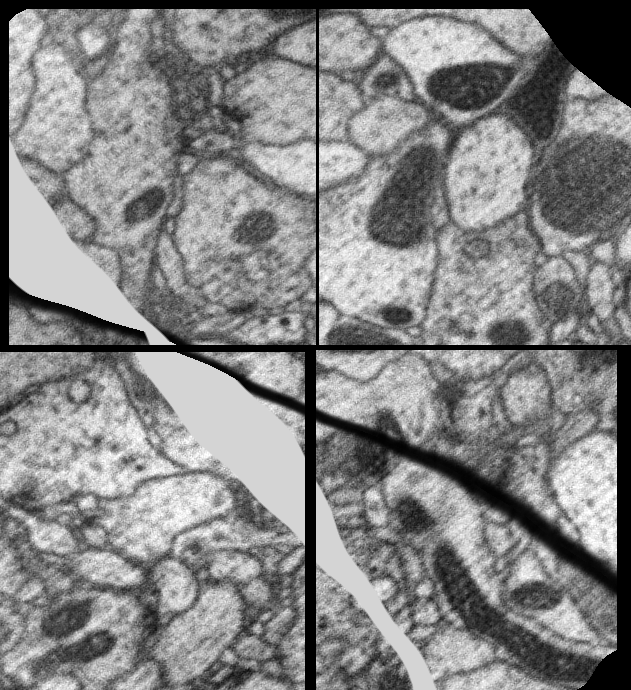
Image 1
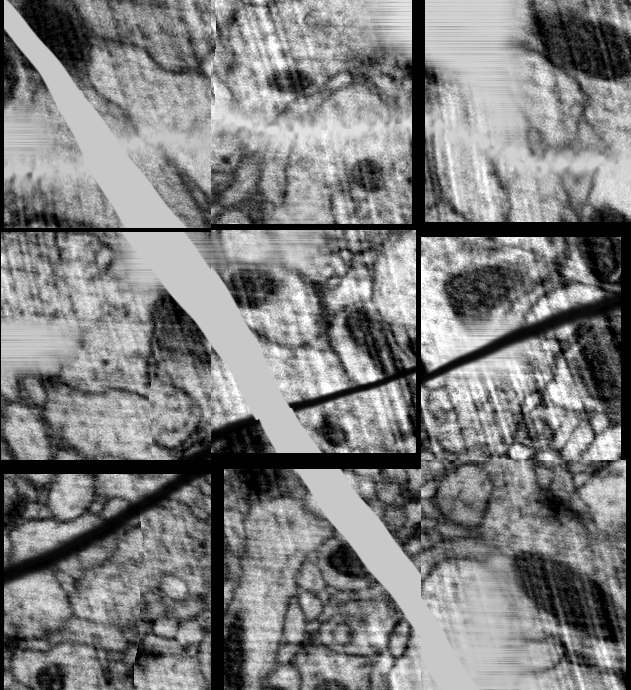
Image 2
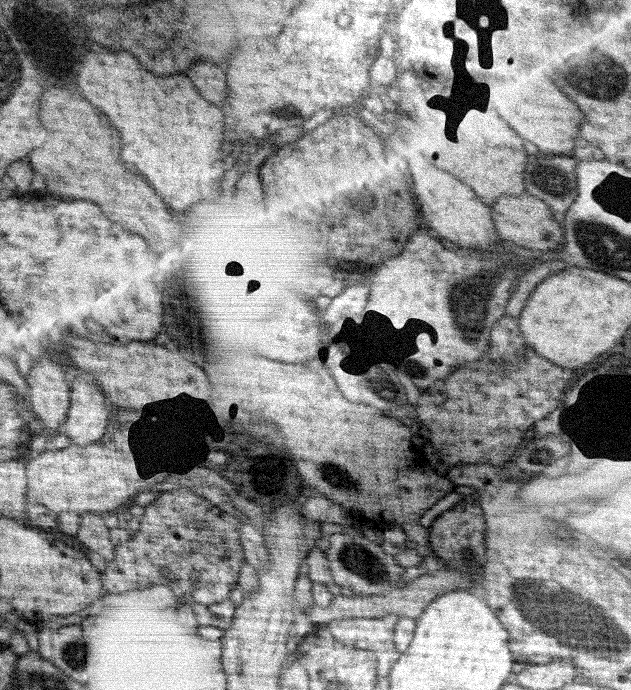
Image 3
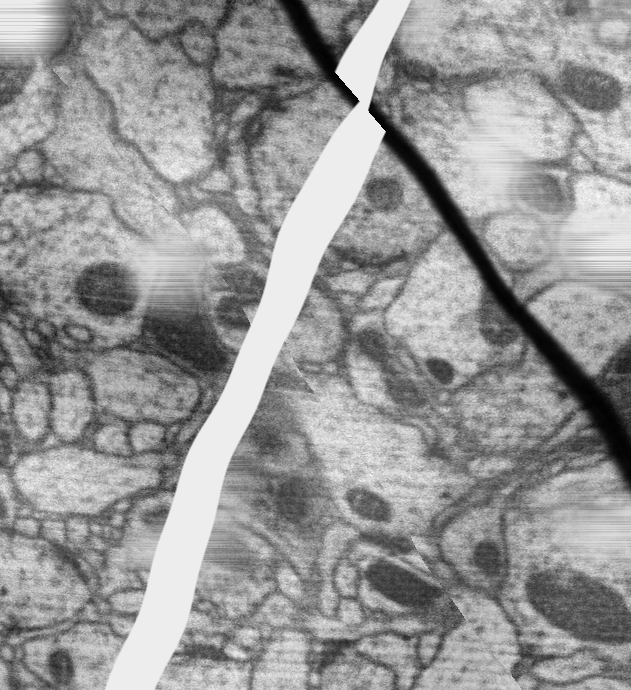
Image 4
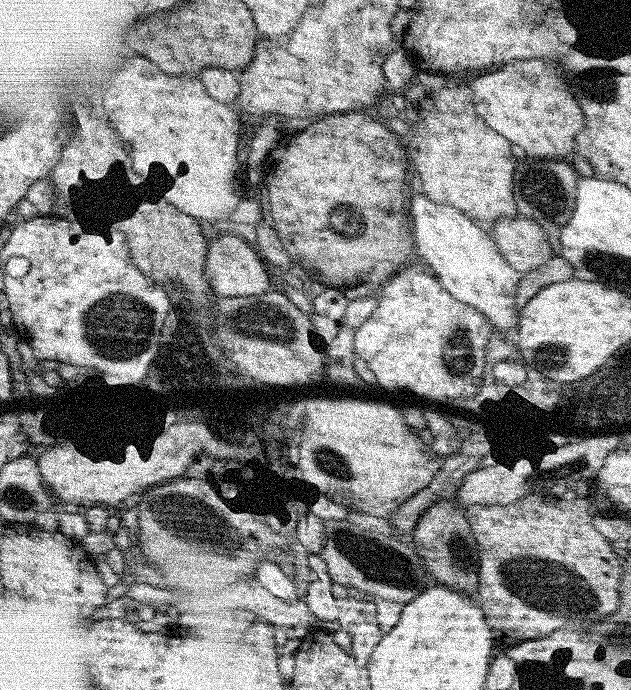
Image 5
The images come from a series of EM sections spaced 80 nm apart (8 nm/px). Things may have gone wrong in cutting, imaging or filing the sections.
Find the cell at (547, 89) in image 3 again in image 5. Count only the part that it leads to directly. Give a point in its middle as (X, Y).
(529, 101)

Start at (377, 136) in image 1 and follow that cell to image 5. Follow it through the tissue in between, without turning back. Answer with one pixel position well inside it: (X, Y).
(526, 248)

